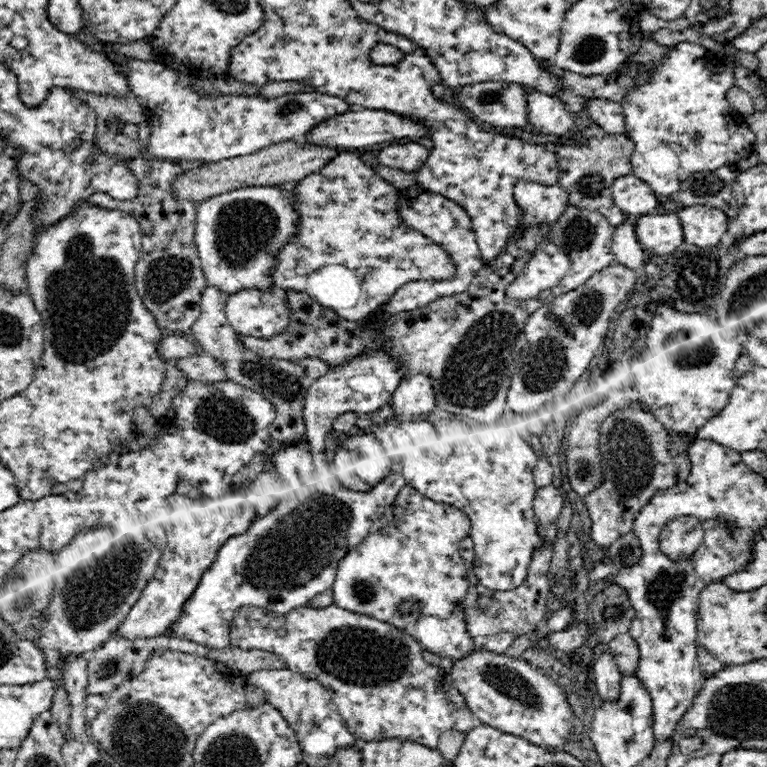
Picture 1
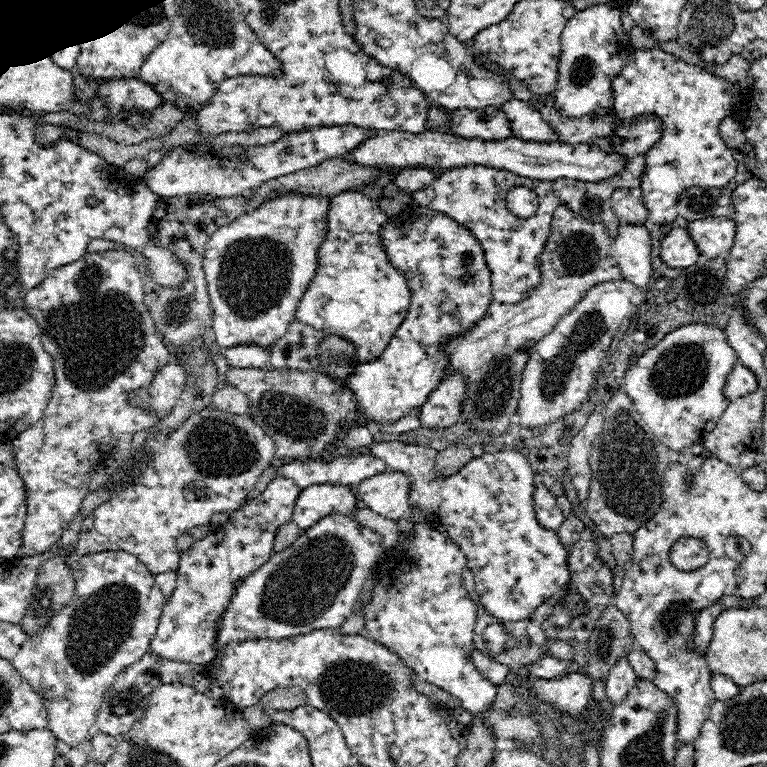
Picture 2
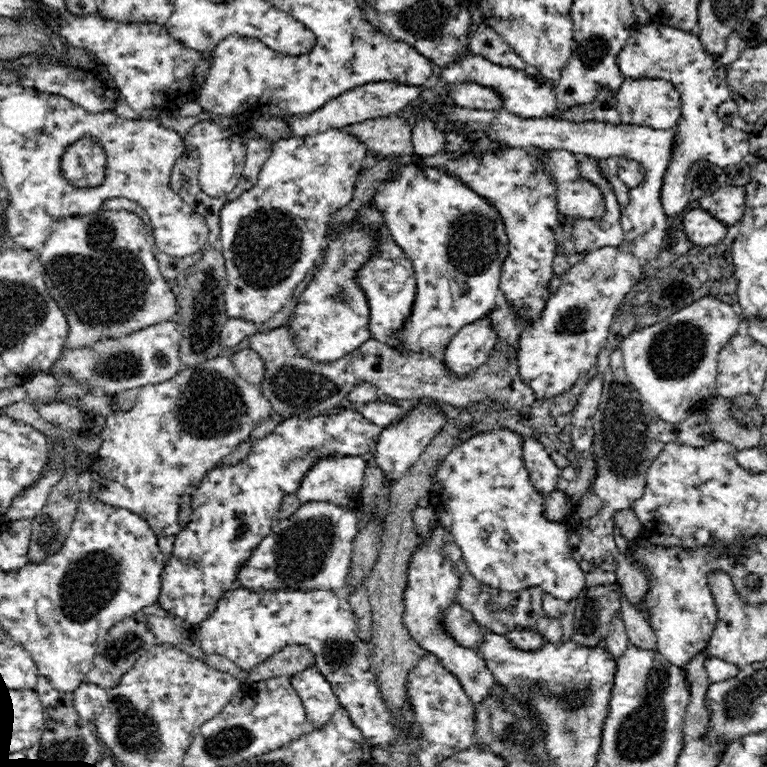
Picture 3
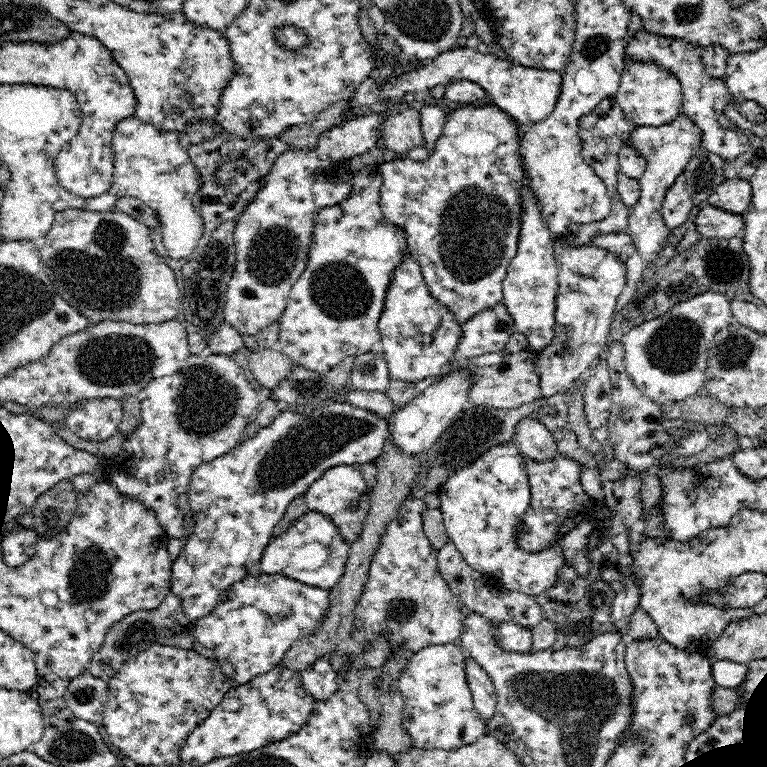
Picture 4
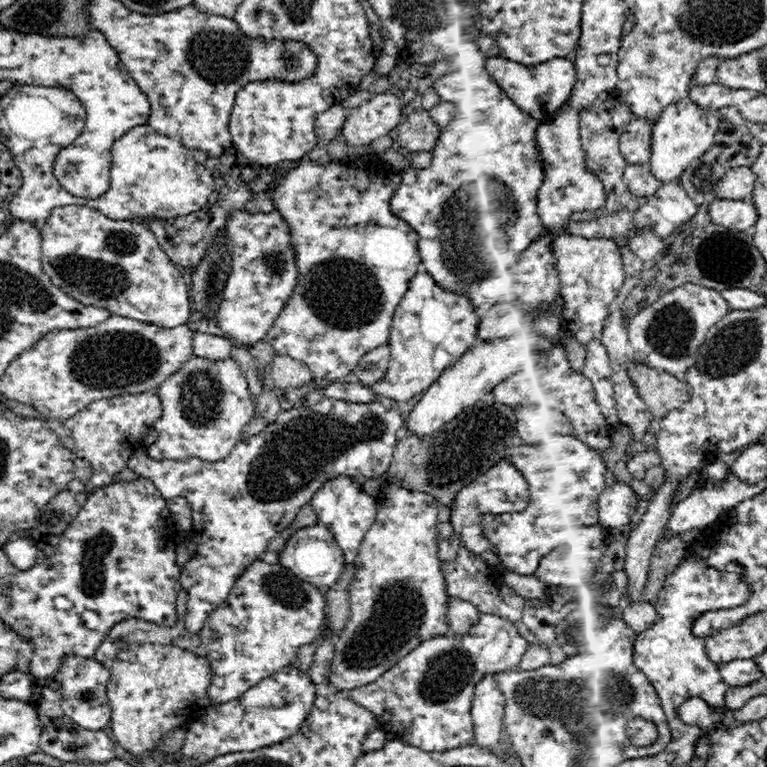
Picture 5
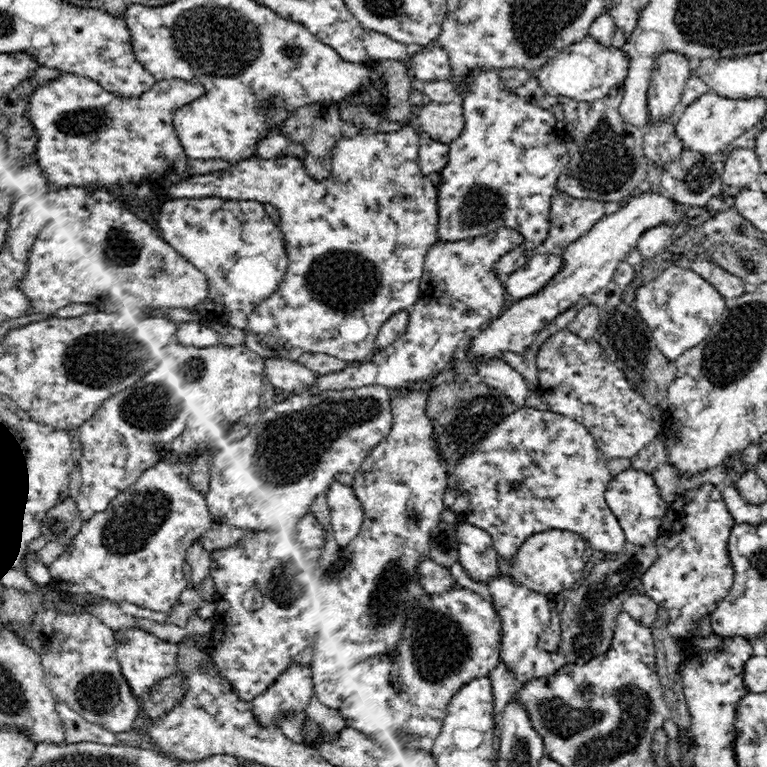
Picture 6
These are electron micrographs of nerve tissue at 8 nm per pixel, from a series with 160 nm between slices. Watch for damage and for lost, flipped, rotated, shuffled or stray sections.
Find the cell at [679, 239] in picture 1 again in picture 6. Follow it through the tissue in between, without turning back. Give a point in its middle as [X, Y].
[756, 206]

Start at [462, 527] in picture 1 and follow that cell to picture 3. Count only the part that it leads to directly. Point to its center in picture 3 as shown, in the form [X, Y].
[433, 584]

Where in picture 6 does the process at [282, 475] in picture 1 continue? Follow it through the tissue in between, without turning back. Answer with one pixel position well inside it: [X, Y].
[346, 510]

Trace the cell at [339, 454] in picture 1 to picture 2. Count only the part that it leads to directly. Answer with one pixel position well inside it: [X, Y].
[389, 494]

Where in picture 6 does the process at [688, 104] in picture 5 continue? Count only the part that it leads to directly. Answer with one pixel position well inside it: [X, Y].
[709, 125]

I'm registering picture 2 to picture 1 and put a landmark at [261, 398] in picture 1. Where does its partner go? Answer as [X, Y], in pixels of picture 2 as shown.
[268, 431]

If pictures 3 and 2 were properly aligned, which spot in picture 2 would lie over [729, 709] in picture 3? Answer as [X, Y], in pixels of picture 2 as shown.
[742, 727]

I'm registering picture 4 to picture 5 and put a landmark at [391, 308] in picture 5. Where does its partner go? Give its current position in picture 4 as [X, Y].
[390, 304]

